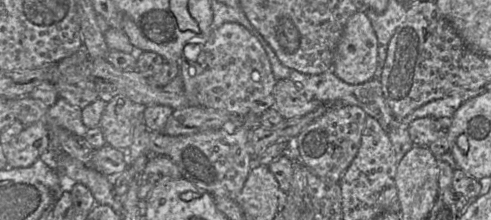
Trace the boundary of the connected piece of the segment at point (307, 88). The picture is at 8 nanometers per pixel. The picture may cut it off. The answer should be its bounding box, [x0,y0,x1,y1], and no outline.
[289,63,395,134]

